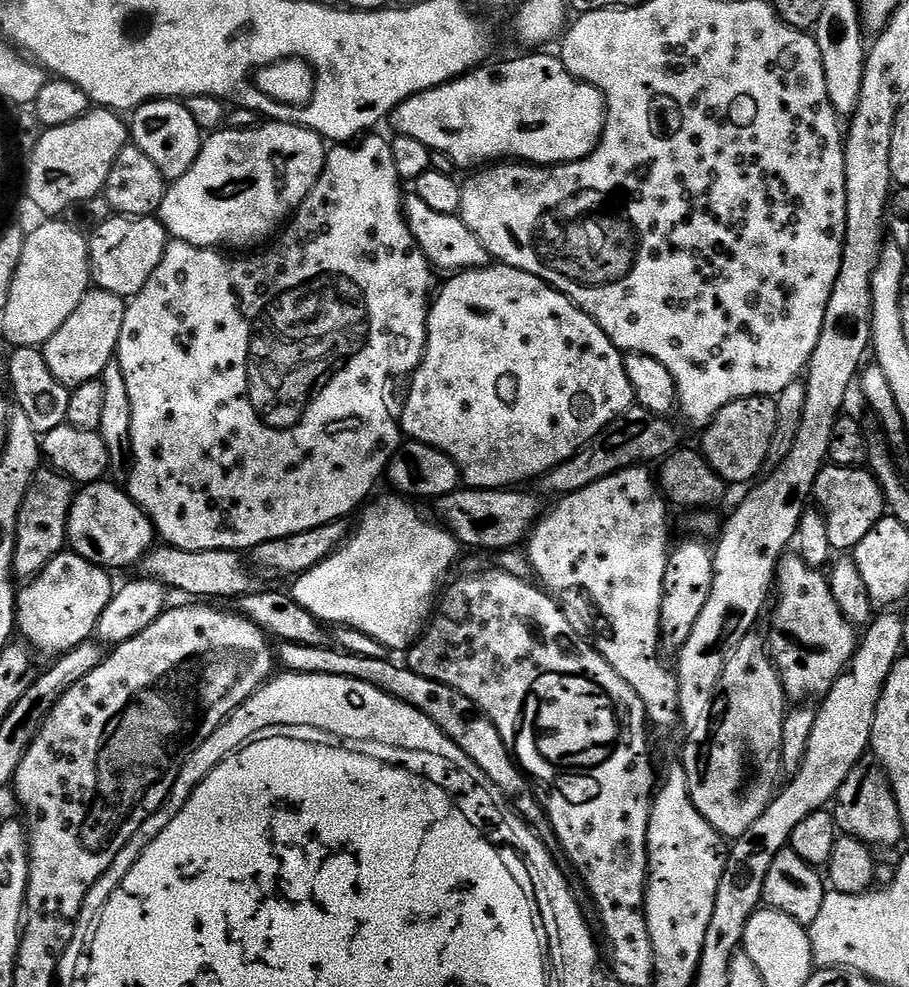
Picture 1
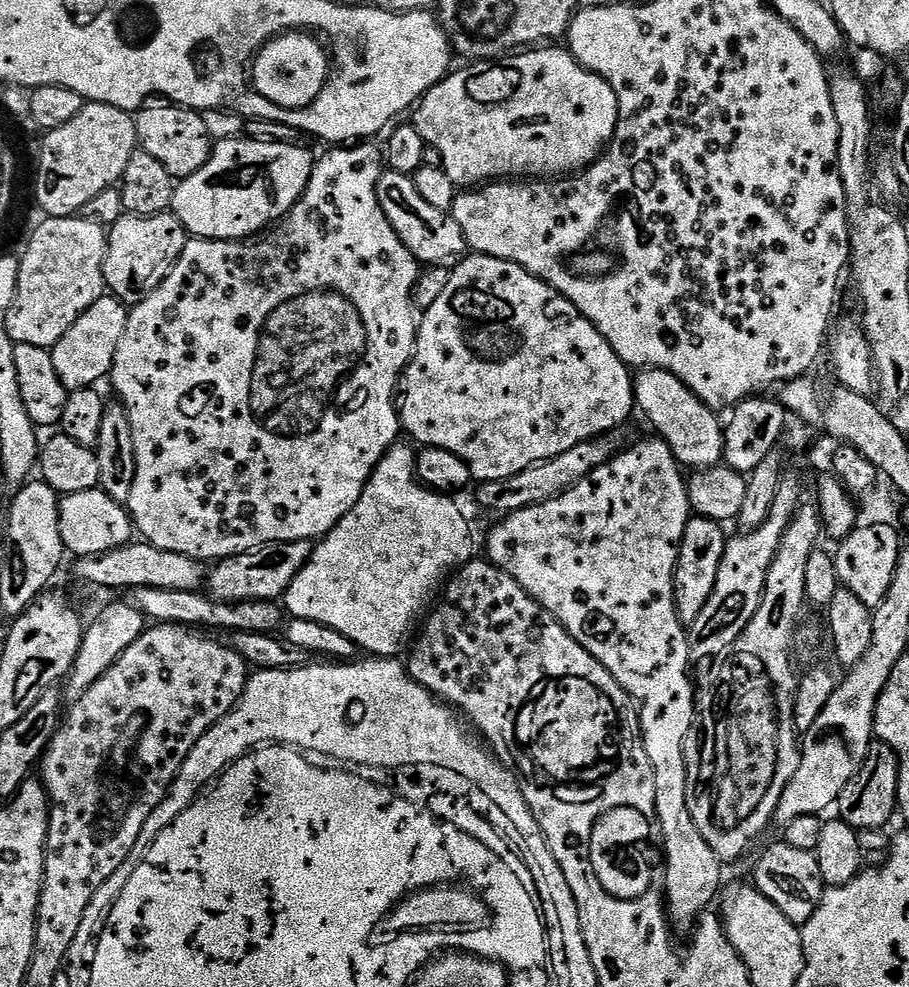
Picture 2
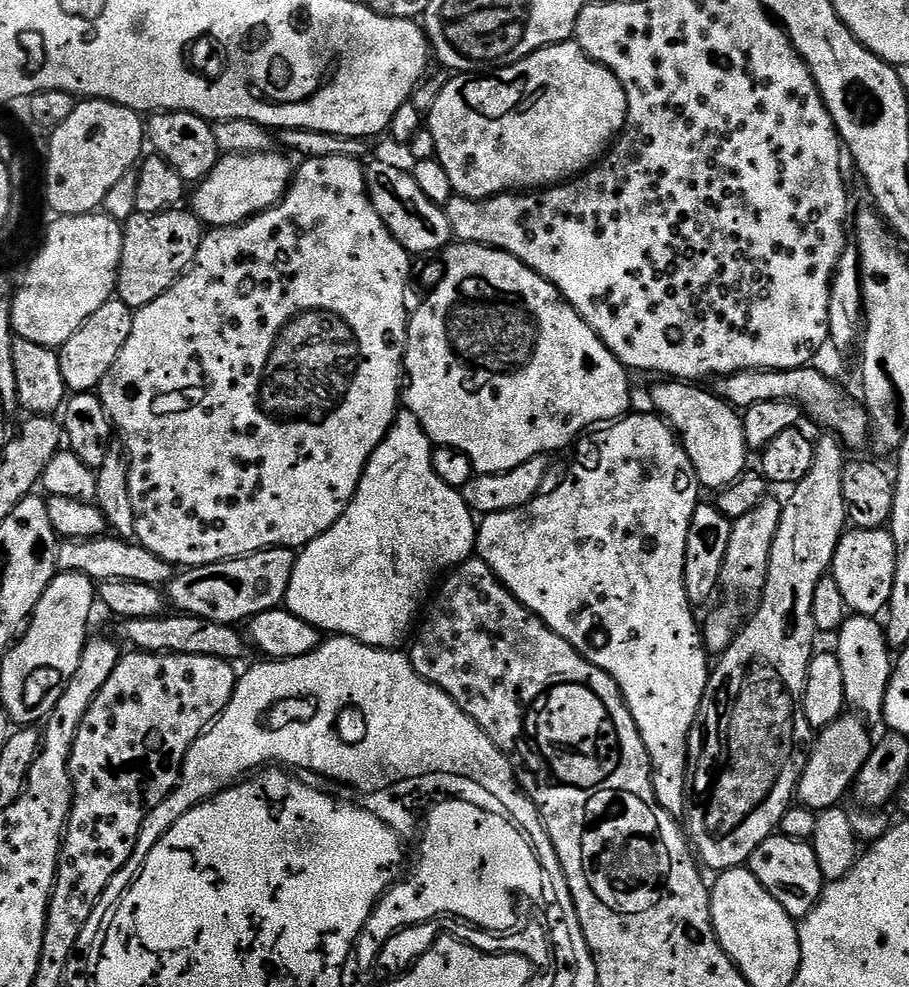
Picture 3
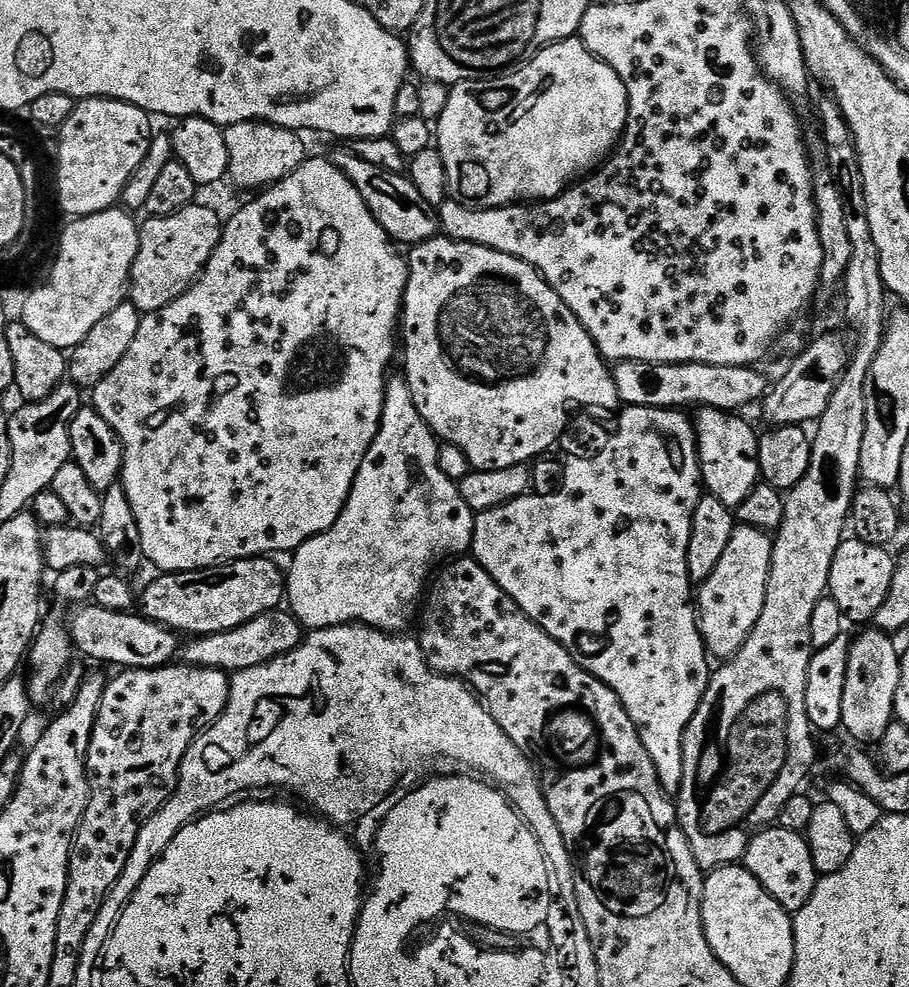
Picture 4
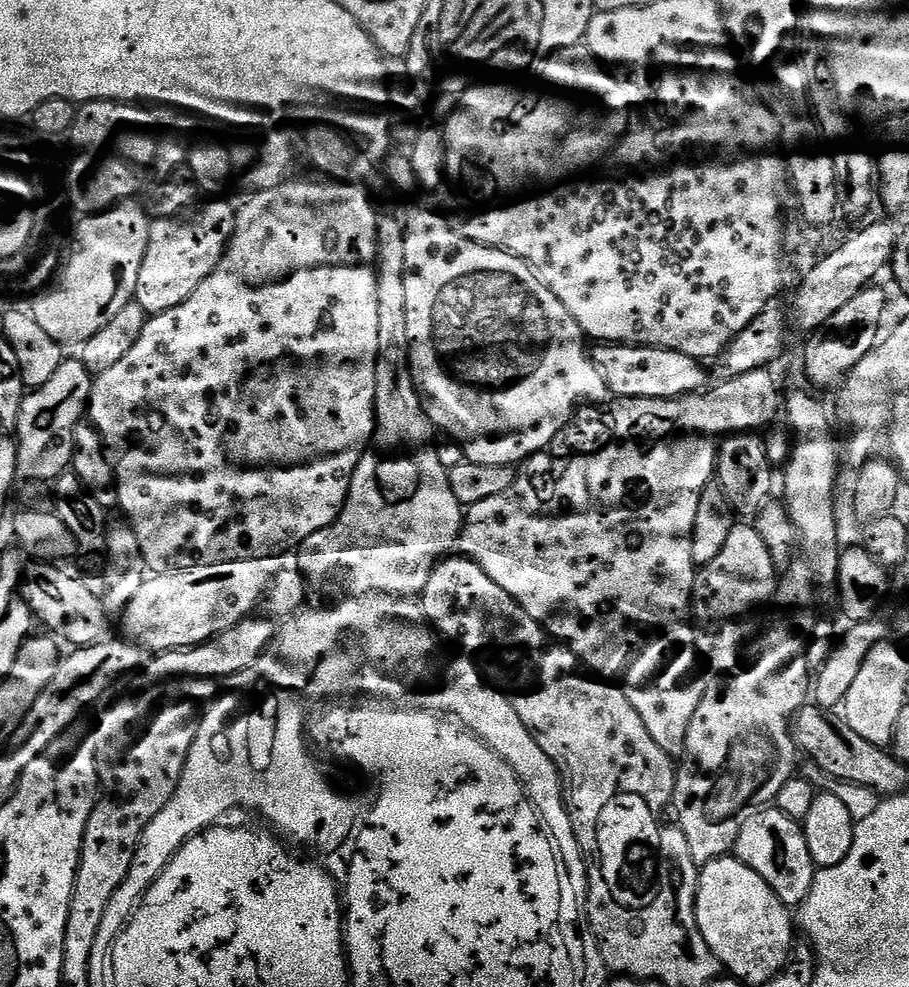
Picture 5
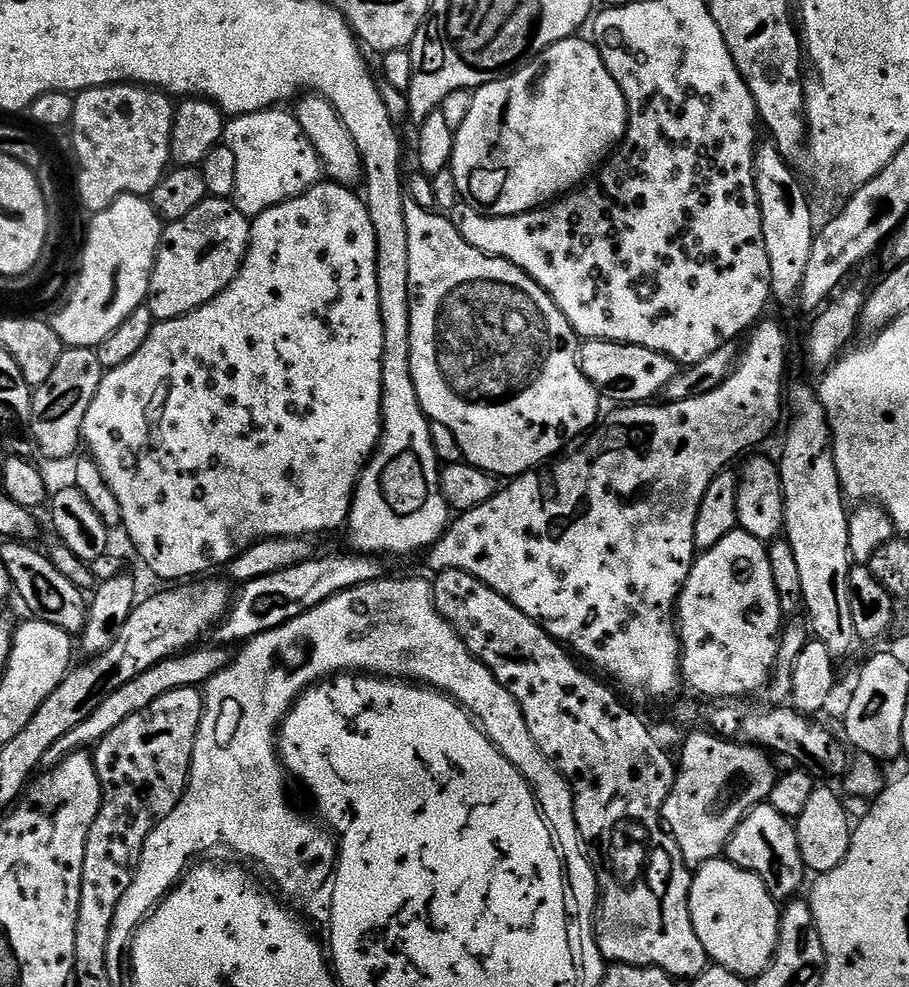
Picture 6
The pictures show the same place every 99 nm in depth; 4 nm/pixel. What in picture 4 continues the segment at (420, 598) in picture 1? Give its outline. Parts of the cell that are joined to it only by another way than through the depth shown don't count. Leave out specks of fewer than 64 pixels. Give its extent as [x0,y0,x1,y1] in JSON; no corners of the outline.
[286,374,476,633]

